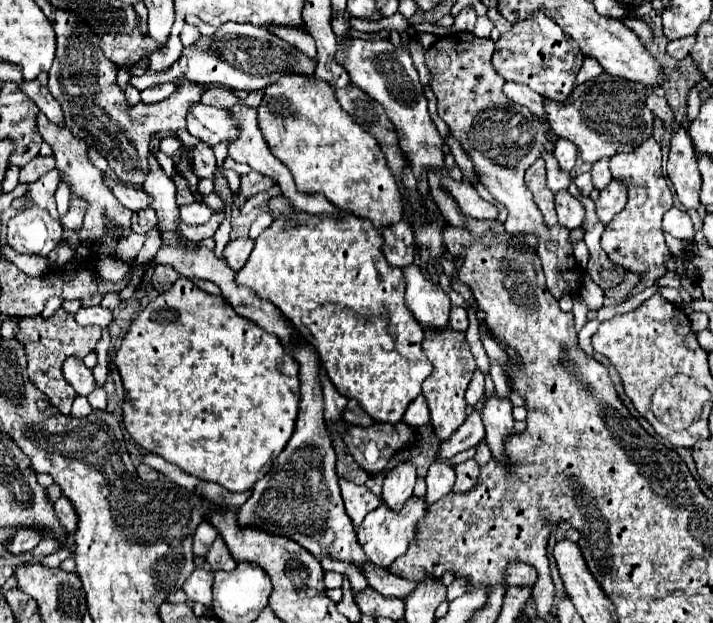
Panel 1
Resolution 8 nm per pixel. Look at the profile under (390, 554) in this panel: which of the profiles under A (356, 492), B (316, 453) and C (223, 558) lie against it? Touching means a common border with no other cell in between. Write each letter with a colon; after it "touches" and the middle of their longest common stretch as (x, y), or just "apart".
A: touches (368, 513)
B: touches (360, 544)
C: apart

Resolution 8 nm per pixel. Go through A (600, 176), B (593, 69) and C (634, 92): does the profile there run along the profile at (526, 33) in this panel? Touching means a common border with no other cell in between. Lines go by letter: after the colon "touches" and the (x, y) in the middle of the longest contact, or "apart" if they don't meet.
A: apart
B: touches (578, 71)
C: touches (561, 102)

